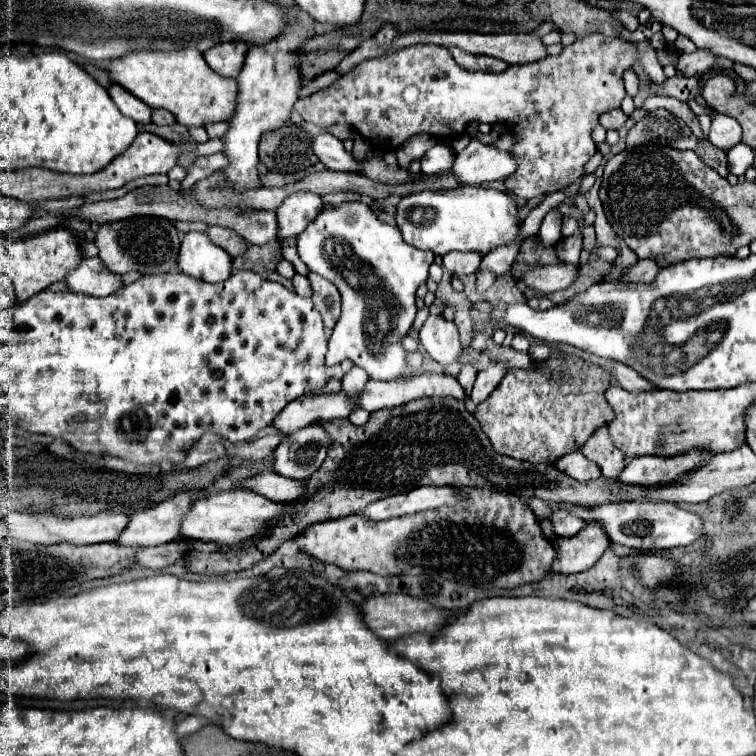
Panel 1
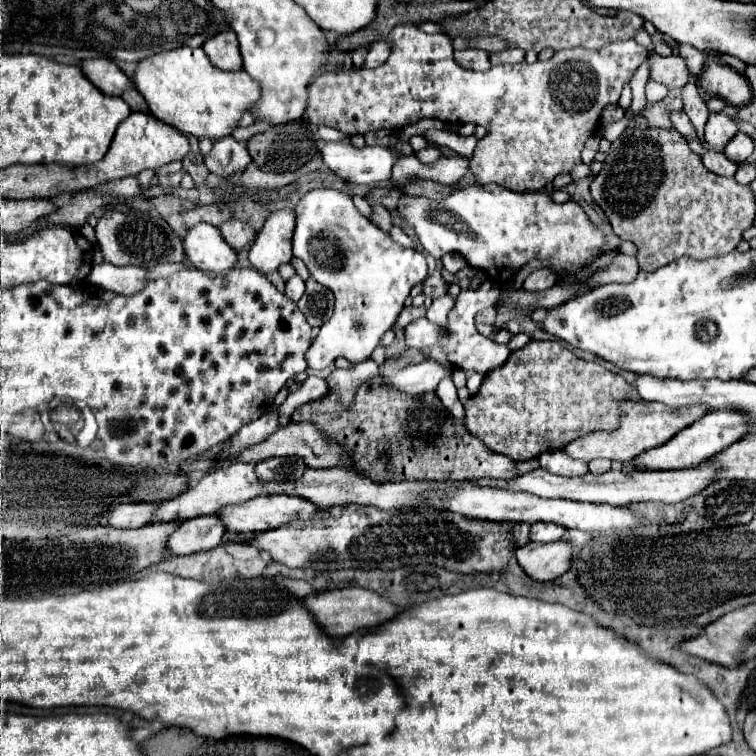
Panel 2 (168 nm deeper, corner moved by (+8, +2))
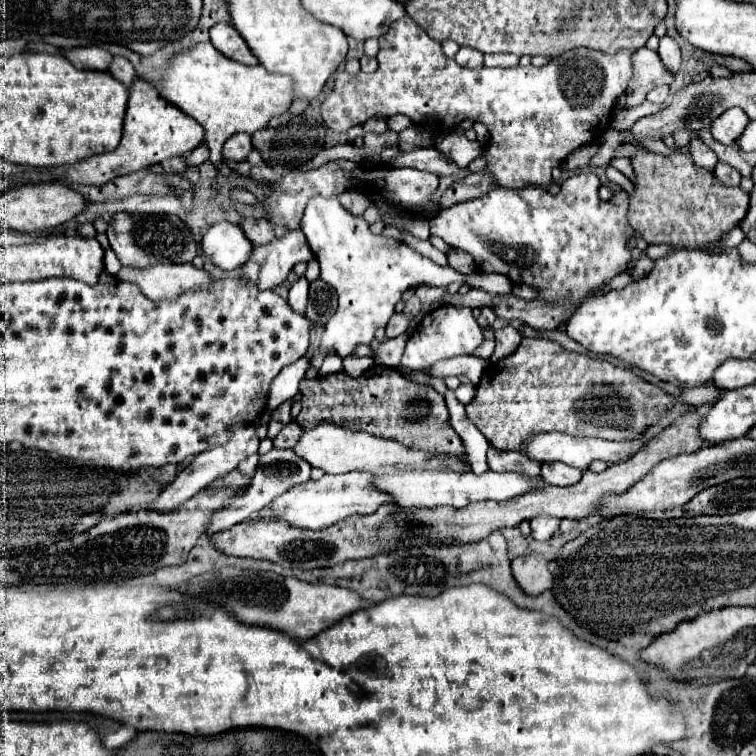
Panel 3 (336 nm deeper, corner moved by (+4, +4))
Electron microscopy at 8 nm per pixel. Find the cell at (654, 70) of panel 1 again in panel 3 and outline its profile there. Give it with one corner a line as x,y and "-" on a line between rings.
658,86
658,88
650,90
646,96
646,100
654,102
654,104
662,104
662,102
666,102
666,98
668,98
668,86

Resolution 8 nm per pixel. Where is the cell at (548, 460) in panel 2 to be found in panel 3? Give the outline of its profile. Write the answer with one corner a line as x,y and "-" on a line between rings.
542,464
542,478
546,484
552,486
572,486
580,480
580,476
584,474
584,470
580,468
572,468
568,464

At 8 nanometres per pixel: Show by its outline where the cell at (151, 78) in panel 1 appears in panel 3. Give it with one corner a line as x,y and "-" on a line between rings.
210,42
194,44
176,52
164,72
158,94
186,112
204,128
204,142
210,150
210,162
222,162
222,144
236,132
254,134
264,128
270,118
284,114
292,104
292,80
288,76
270,74
258,66
244,66
222,56

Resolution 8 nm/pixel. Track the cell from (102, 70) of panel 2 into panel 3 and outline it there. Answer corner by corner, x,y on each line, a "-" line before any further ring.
86,46
86,48
72,48
66,50
64,56
78,68
78,70
92,70
92,72
108,72
112,54
96,48
96,46

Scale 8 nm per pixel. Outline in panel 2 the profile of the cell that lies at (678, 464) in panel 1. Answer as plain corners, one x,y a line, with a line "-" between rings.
736,408
712,410
710,414
706,412
700,420
696,420
692,426
680,430
680,434
676,434
676,438
672,438
672,442
666,442
664,446
652,448
652,450
636,456
632,460
632,464
638,466
638,468
646,468
646,470
682,470
682,468
692,468
692,466
698,466
700,462
708,460
710,456
718,454
720,450
728,448
730,444
738,442
748,432
750,432
748,418
746,418
746,414
740,414
740,410
736,410

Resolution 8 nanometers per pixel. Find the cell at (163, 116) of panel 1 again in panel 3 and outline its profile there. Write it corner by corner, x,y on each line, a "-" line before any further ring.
114,56
112,64
110,64
110,74
122,82
126,88
132,86
132,82
136,80
136,70
132,68
132,64
128,64
128,60
124,60
122,56

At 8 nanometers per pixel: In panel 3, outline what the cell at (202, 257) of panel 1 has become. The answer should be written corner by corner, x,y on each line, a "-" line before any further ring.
226,220
212,224
202,236
202,252
218,268
230,272
248,262
254,246
248,242
244,232

